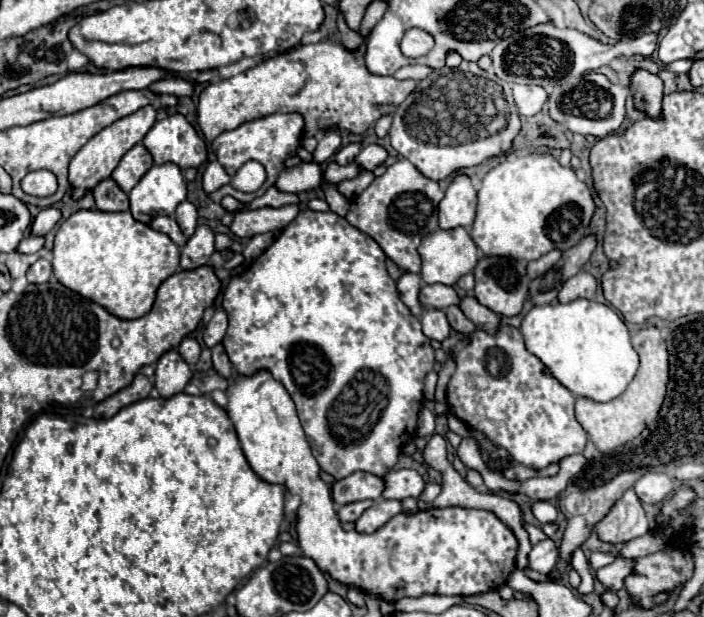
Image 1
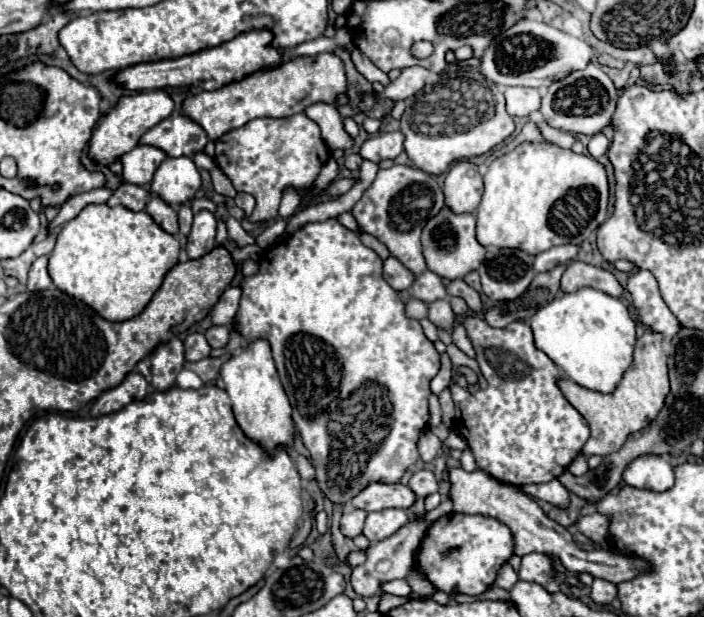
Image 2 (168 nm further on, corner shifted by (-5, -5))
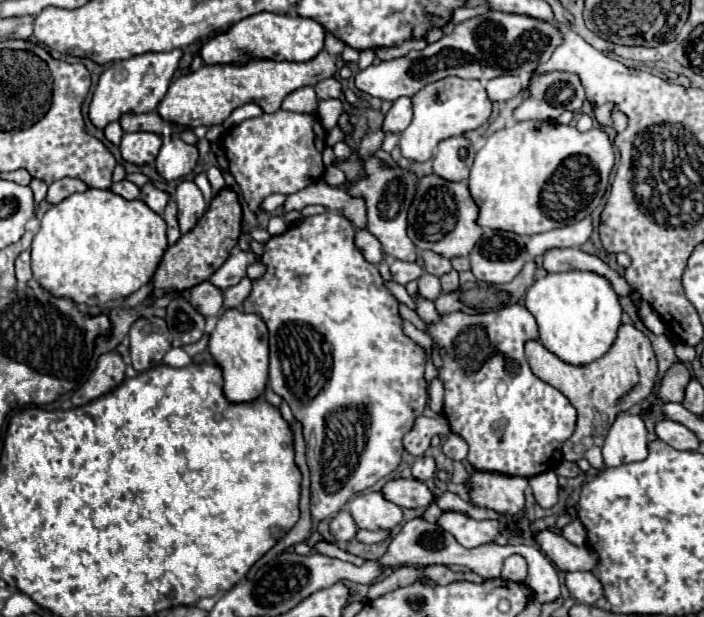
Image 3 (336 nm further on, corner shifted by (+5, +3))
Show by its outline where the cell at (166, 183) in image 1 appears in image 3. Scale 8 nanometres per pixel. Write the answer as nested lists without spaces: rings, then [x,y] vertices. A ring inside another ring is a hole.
[[[172,138],[172,140],[164,140],[154,166],[156,172],[166,182],[174,182],[186,178],[194,170],[196,160],[198,160],[196,146],[190,146],[180,138]]]

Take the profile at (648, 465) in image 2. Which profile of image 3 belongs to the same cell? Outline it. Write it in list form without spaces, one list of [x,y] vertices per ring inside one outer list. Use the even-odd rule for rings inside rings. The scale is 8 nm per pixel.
[[[618,414],[602,448],[608,468],[640,462],[648,456],[648,430],[638,414]]]

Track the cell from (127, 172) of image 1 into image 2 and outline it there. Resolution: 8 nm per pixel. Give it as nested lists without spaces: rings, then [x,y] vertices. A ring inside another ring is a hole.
[[[138,144],[130,152],[122,156],[122,166],[124,166],[124,180],[136,186],[146,186],[152,182],[156,168],[162,164],[166,158],[166,152],[156,148],[156,146],[144,146]]]

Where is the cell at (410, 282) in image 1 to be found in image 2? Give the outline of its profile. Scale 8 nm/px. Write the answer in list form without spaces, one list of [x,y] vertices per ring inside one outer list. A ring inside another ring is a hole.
[[[388,256],[384,260],[384,278],[394,290],[410,288],[410,282],[414,282],[414,274],[394,256]]]

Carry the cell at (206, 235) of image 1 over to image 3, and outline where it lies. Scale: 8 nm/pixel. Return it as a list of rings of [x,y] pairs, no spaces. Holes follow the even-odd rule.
[[[180,182],[176,186],[174,200],[178,204],[180,232],[188,234],[198,224],[198,220],[204,216],[208,204],[204,202],[202,192],[198,190],[198,186],[194,182]]]

